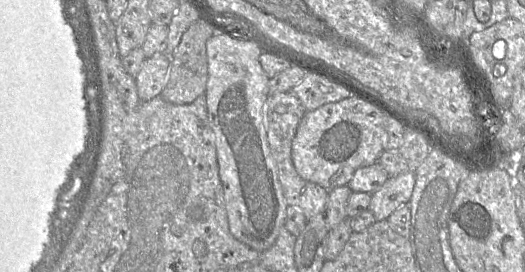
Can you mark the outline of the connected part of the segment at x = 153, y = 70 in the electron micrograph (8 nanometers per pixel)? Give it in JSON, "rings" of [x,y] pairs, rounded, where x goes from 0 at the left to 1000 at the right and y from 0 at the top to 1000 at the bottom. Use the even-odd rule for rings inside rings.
{"rings":[[[316,195],[293,199],[276,217],[259,279],[261,338],[269,371],[284,371],[307,349],[320,305],[324,243],[326,217]]]}

